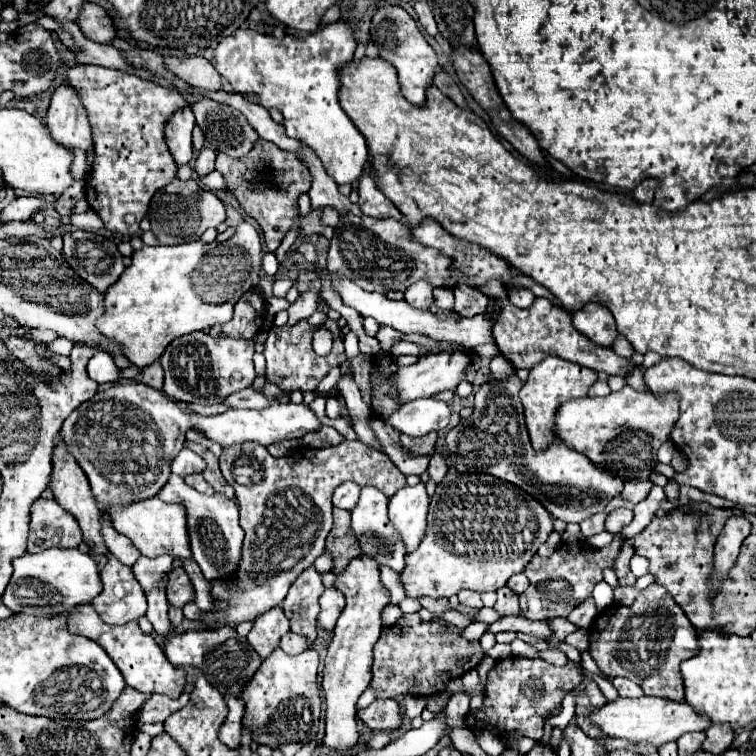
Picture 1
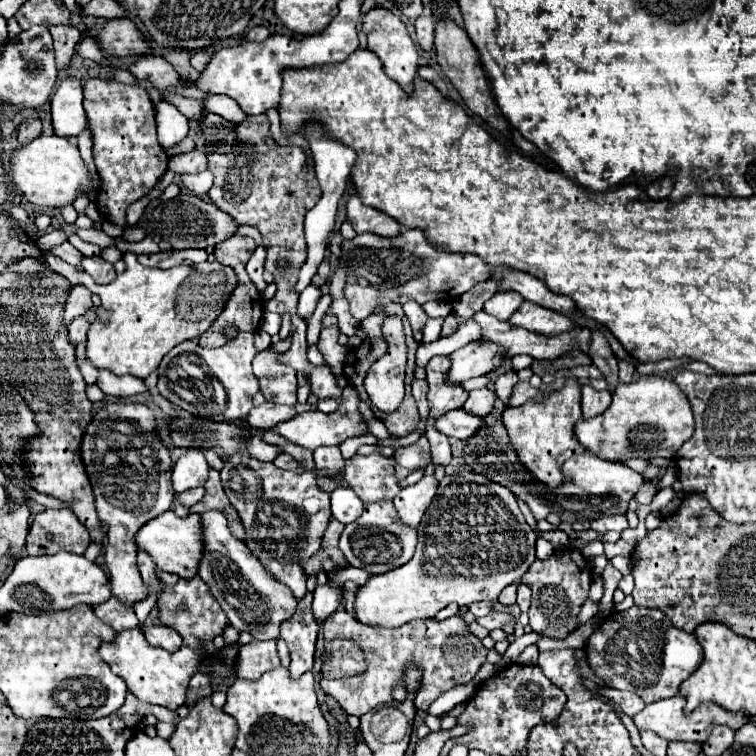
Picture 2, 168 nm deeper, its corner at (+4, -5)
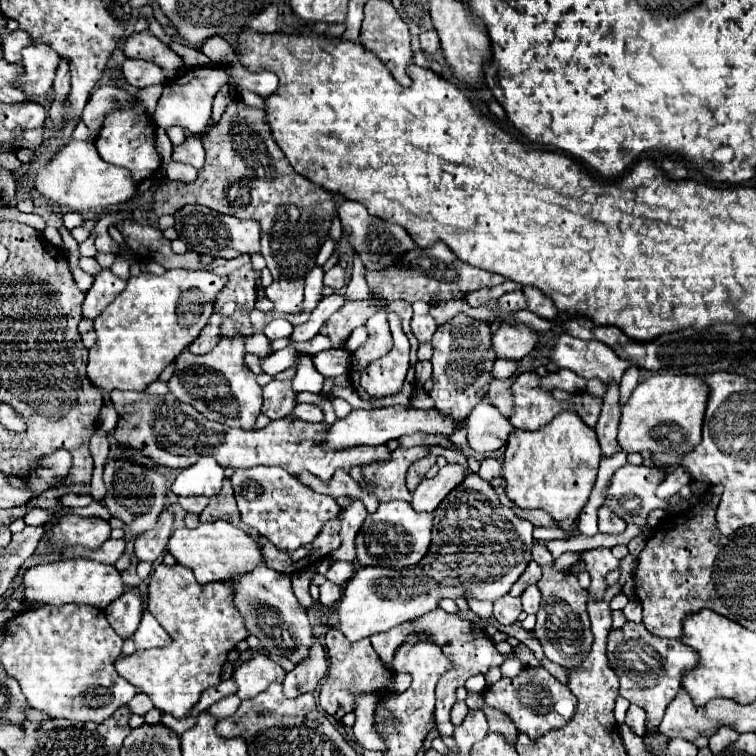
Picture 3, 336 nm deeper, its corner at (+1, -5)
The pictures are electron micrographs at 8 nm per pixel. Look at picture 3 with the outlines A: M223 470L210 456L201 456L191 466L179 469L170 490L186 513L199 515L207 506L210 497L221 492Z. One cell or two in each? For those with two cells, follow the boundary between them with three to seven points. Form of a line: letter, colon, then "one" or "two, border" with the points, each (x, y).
A: two, border (209, 497), (191, 495), (179, 496), (177, 498)

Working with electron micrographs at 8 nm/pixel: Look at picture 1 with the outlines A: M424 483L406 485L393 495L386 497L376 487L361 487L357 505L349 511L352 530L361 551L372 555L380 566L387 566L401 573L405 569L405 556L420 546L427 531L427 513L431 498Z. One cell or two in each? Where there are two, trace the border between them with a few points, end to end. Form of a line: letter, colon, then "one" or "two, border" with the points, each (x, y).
A: two, border (389, 498), (387, 502), (388, 520), (400, 538), (406, 553)

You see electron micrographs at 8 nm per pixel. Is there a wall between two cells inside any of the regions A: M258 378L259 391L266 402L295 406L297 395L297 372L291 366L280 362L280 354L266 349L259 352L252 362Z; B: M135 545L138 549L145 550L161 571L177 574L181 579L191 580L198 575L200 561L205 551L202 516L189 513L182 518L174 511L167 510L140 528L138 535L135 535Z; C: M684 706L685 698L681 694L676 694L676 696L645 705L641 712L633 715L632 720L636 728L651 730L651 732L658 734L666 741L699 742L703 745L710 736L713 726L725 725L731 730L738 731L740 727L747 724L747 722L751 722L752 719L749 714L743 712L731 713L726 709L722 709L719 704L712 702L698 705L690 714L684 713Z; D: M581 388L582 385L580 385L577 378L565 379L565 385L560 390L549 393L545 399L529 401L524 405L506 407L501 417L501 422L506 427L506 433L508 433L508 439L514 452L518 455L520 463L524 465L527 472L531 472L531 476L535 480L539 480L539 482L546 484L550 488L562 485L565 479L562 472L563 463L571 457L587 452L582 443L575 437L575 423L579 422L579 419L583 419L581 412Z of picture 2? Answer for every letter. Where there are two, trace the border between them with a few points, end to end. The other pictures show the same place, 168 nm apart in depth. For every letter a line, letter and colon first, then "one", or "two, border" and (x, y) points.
A: one
B: one
C: one
D: one

